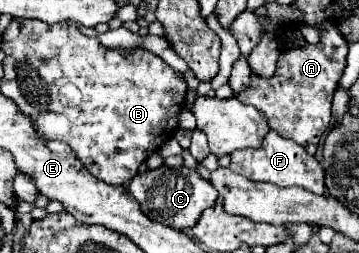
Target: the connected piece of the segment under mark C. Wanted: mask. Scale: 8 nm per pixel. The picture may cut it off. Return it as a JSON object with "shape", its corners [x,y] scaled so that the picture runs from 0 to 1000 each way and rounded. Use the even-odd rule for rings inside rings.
{"shape":[[[446,656],[435,672],[412,672],[401,688],[384,688],[368,704],[357,751],[384,791],[390,830],[412,862],[423,862],[429,877],[446,877],[457,893],[490,901],[490,909],[535,901],[540,877],[557,862],[563,830],[596,814],[596,798],[607,783],[602,743],[579,711],[557,704],[546,688],[546,672],[529,672],[518,656],[496,656],[496,664]]]}

